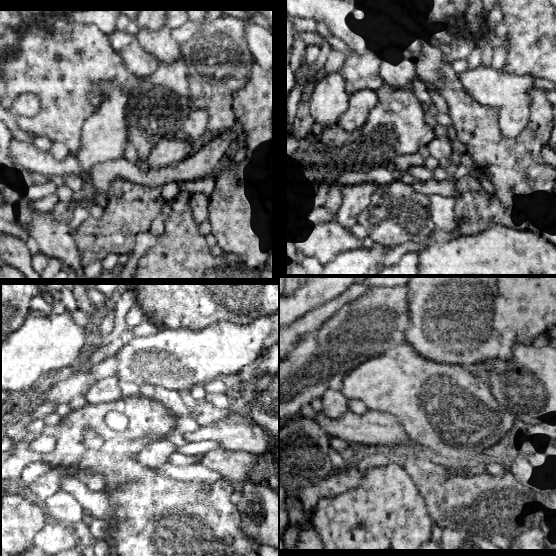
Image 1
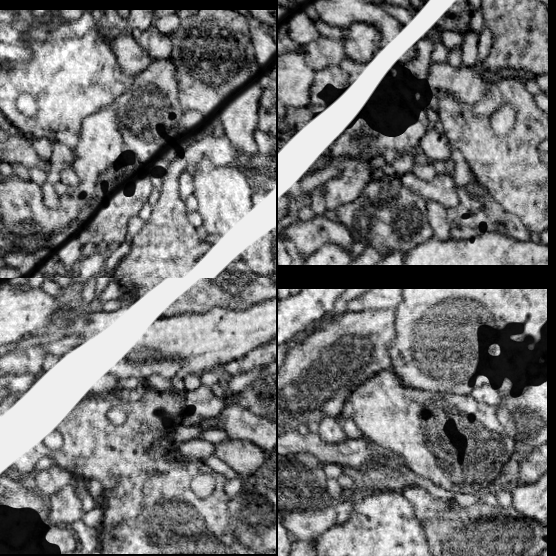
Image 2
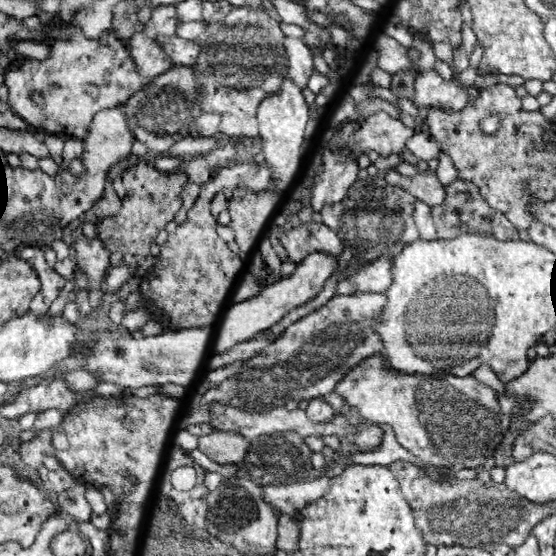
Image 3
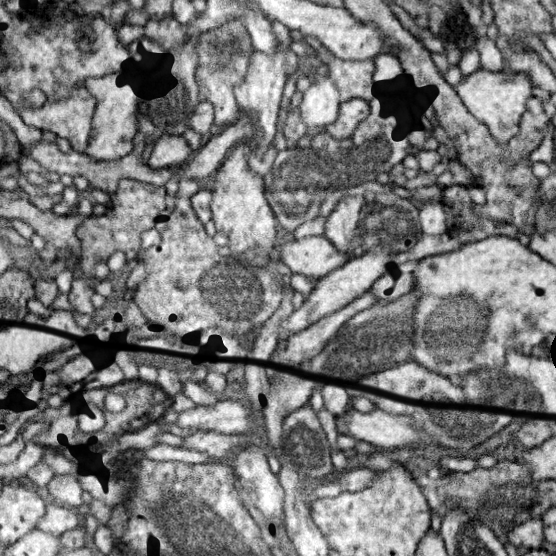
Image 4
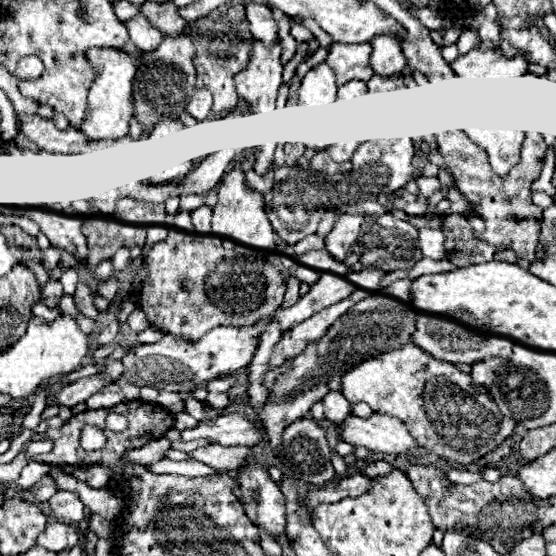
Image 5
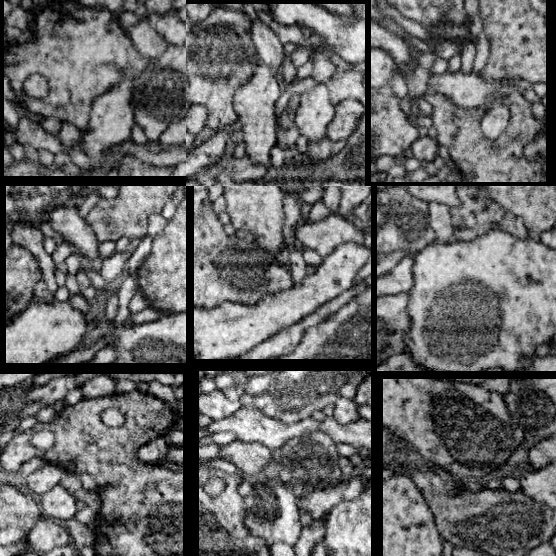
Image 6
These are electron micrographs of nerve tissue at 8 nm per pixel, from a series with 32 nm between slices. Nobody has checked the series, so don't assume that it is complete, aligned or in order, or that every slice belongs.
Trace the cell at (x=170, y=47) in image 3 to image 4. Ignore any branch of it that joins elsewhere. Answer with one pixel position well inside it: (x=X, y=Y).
(x=169, y=32)

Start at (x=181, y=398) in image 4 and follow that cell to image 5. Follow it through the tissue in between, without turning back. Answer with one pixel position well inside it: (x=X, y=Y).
(x=182, y=422)

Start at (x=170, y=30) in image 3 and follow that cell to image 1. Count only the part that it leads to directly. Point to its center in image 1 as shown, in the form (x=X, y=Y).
(x=153, y=15)

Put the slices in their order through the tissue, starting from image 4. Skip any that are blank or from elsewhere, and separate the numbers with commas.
4, 5, 1, 6, 2, 3

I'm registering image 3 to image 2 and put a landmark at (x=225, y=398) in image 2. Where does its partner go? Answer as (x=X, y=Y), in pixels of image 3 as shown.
(x=206, y=393)

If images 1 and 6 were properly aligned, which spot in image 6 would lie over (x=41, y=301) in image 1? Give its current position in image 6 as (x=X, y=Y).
(x=44, y=286)

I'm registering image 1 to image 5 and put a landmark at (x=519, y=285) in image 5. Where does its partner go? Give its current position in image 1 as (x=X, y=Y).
(x=529, y=251)

